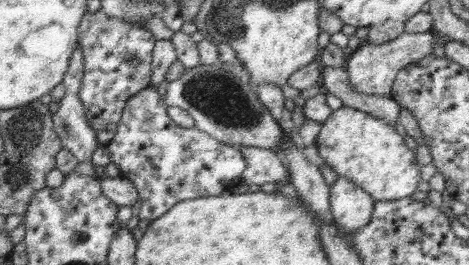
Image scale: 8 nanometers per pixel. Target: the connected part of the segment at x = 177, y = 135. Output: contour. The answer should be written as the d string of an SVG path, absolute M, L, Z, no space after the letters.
M146 86L128 98L117 133L107 144L111 163L136 186L140 197L139 221L145 224L165 215L179 202L220 196L233 189L246 170L238 148L220 143L198 129L178 125L166 111L157 86Z

